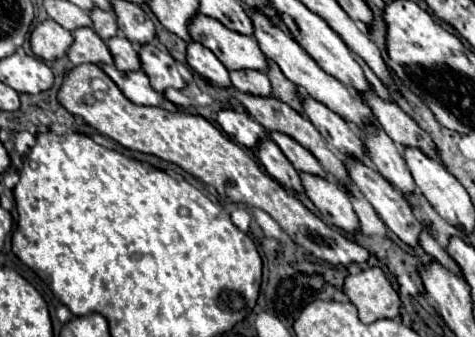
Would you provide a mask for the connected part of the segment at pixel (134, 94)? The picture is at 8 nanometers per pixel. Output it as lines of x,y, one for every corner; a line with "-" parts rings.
101,64
101,68
107,72
107,76
119,86
119,90
133,102
141,106
163,106
165,98
155,92
149,84
149,78
143,70
139,72
119,72
115,66

